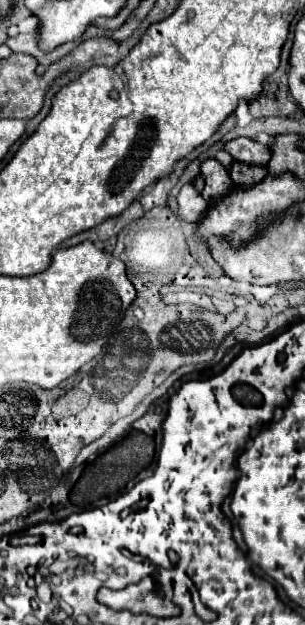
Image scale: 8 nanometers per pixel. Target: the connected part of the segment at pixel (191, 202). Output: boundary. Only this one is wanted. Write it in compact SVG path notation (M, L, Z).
M187 183L179 191L179 217L189 223L199 223L199 219L205 215L207 203L205 199L195 191L191 183Z

